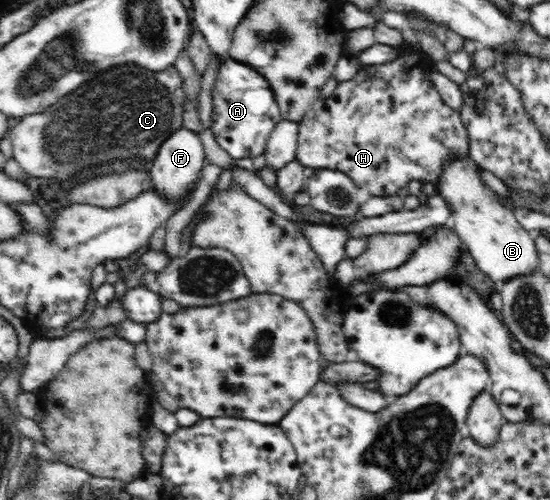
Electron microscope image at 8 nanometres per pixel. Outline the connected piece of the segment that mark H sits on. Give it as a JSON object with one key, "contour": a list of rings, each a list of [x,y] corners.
{"contour":[[[402,44],[395,60],[361,67],[350,81],[338,82],[332,95],[327,98],[320,96],[298,122],[295,153],[298,163],[316,171],[340,171],[351,177],[352,182],[369,197],[397,195],[411,180],[422,184],[440,183],[446,161],[452,161],[454,157],[470,158],[470,151],[461,115],[444,103],[425,72],[432,65],[434,61],[424,52]]]}

